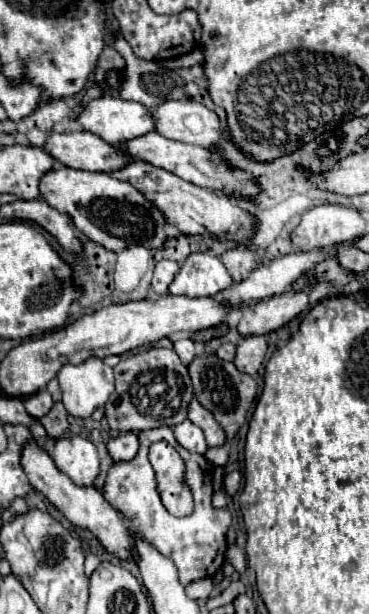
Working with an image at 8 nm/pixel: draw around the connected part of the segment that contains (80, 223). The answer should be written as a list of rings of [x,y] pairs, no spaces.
[[[57,166],[41,176],[39,190],[41,198],[49,206],[59,210],[61,214],[71,216],[75,228],[81,234],[117,254],[131,244],[161,248],[167,240],[163,232],[165,218],[161,216],[161,212],[131,184],[115,180],[105,172],[83,172],[67,166]]]

